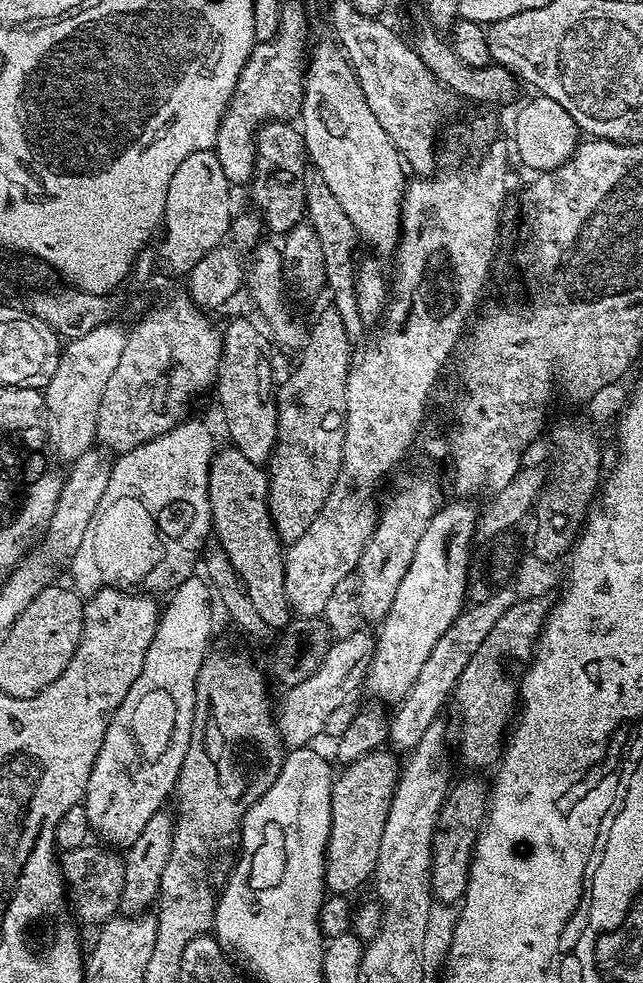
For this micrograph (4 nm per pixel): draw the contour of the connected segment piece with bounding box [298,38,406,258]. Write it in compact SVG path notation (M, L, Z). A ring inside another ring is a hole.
M335 39L320 40L311 45L310 59L306 64L304 74L304 101L300 107L298 117L299 123L304 123L304 140L302 139L302 148L306 153L307 159L310 161L311 167L318 174L322 174L322 182L326 182L326 186L330 186L330 191L334 193L334 198L338 198L338 203L342 205L342 210L346 210L346 218L350 218L350 222L354 222L354 230L357 237L361 241L364 240L373 248L375 255L380 258L384 256L391 257L396 250L396 243L400 240L400 207L404 201L404 190L406 187L406 165L400 155L400 151L394 146L394 142L390 142L390 134L386 134L386 130L382 130L382 125L378 122L378 118L374 118L374 114L370 110L369 104L366 103L366 94L362 94L362 86L356 77L356 71L352 69L352 63L348 61L348 57L344 55L344 49Z

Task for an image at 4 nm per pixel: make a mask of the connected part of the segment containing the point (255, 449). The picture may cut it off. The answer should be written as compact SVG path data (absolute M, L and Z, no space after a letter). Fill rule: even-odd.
M246 318L230 321L227 327L223 327L221 336L223 346L214 393L218 396L226 430L231 438L229 441L250 462L262 466L272 455L277 440L276 381L268 358L272 344L269 335Z

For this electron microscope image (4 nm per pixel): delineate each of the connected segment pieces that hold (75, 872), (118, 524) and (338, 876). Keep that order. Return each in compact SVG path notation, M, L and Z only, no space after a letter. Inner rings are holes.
M89 842L59 857L60 870L64 873L66 896L72 900L76 916L84 924L103 926L107 920L117 915L122 894L122 882L126 878L124 856L119 851L99 843ZM104 847L104 848L99 848ZM112 851L112 852L111 852Z
M185 419L166 434L115 457L106 494L102 494L102 502L98 502L88 532L82 537L82 546L78 546L70 562L75 591L91 594L104 588L123 588L141 594L168 594L193 575L192 567L204 548L204 539L209 539L212 532L208 475L214 447L211 430L202 421L192 419Z
M388 750L367 752L353 764L343 765L344 773L332 781L328 848L324 851L324 886L329 893L351 894L373 879L386 814L401 769L391 754Z

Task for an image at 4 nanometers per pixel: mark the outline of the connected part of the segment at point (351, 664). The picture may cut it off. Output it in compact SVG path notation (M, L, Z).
M367 630L355 632L341 640L333 639L318 668L305 681L284 692L286 694L280 704L278 700L275 717L280 738L289 749L311 745L312 739L321 735L326 717L338 706L353 699L356 687L361 687L364 675L368 672L368 663L375 645L375 635Z

